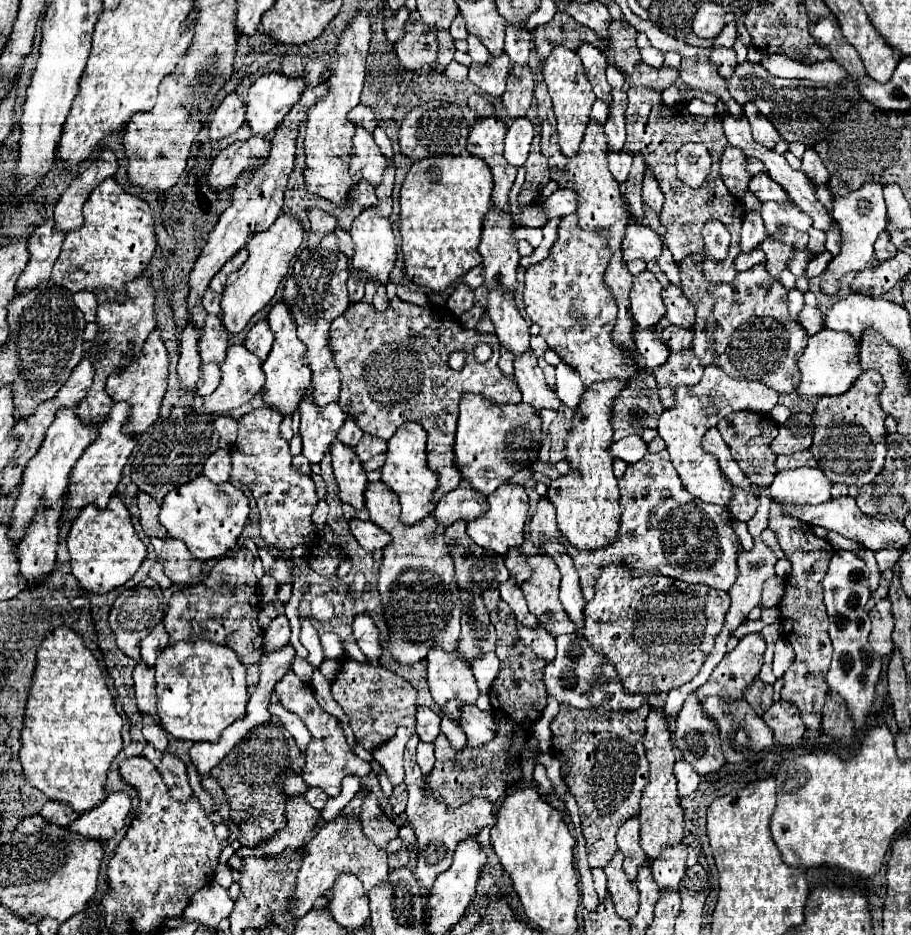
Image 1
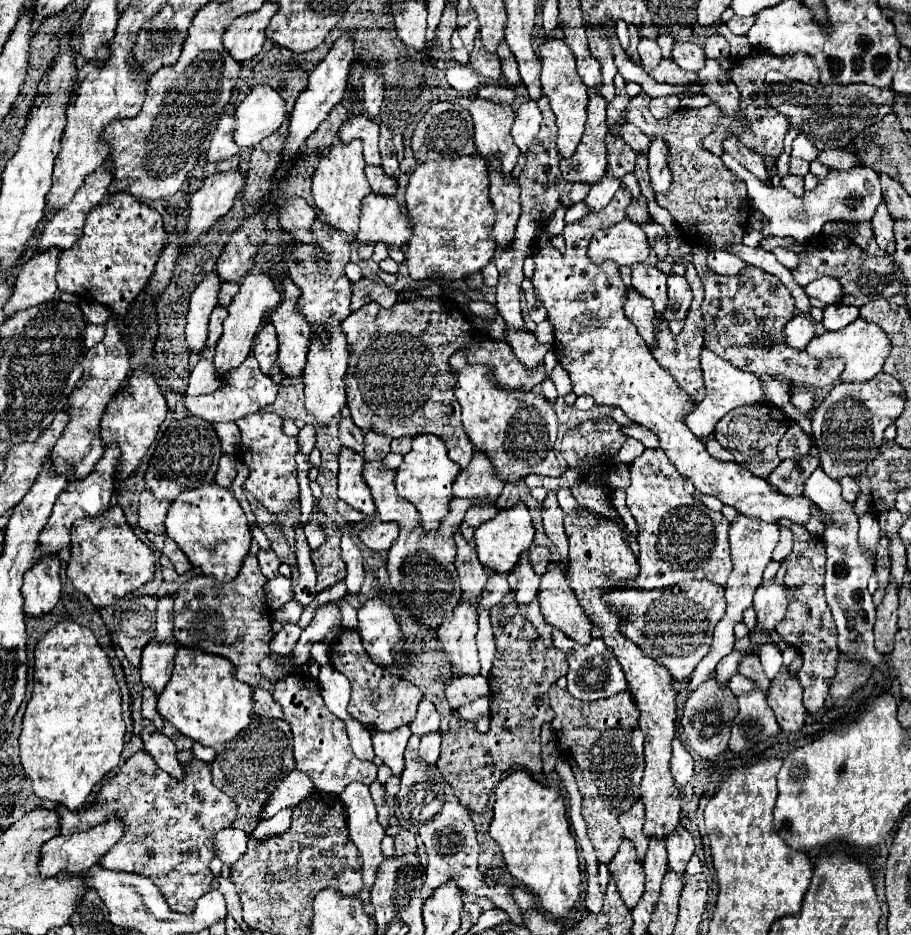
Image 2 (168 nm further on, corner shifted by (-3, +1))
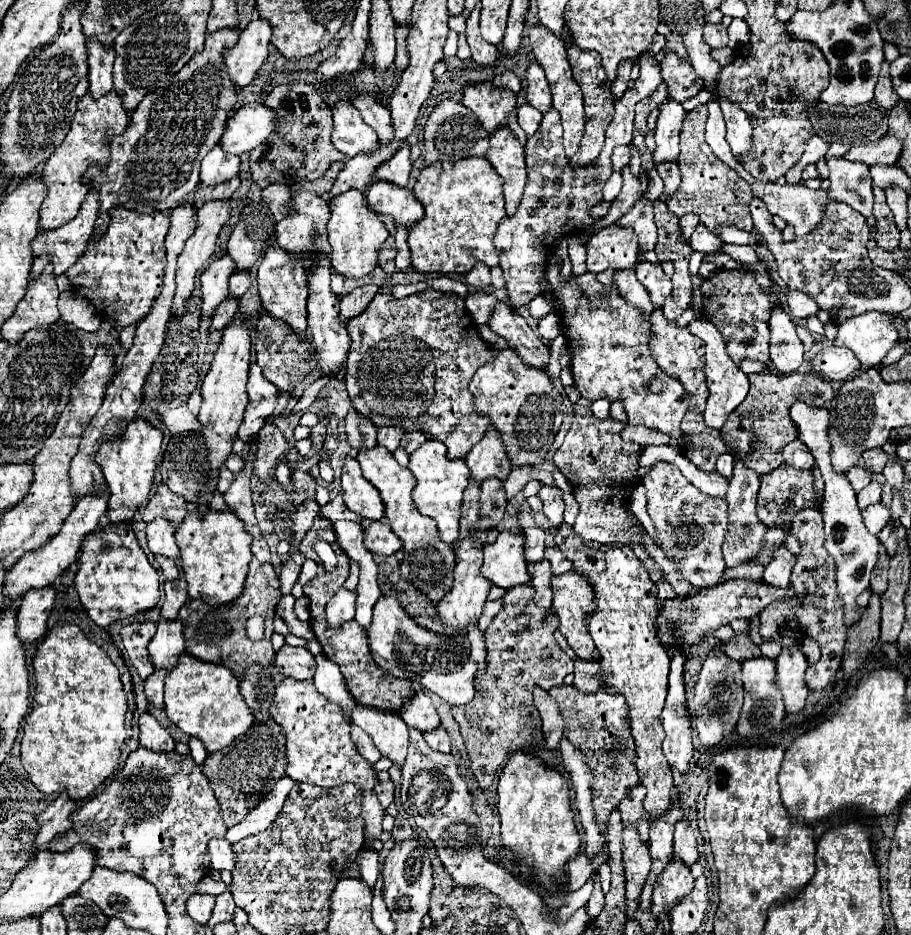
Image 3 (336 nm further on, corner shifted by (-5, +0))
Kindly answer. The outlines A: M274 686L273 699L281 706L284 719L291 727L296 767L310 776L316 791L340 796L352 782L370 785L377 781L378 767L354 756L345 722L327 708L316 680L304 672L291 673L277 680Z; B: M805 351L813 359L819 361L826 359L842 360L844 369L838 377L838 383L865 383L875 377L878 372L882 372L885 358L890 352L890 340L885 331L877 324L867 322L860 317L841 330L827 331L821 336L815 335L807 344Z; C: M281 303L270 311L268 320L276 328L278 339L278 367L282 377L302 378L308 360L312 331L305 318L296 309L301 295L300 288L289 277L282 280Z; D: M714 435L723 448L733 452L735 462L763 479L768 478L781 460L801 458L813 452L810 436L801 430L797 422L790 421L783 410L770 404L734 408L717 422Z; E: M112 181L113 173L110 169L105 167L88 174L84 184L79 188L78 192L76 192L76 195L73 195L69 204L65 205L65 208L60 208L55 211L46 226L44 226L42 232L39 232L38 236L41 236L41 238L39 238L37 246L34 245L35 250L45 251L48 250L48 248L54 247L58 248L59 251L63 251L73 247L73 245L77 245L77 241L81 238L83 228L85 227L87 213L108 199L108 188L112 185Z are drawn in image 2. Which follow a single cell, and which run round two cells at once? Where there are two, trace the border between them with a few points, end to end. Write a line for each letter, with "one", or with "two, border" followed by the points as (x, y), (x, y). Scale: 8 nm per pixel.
A: one
B: one
C: one
D: two, border (790, 421), (777, 444), (777, 454), (780, 460)
E: one

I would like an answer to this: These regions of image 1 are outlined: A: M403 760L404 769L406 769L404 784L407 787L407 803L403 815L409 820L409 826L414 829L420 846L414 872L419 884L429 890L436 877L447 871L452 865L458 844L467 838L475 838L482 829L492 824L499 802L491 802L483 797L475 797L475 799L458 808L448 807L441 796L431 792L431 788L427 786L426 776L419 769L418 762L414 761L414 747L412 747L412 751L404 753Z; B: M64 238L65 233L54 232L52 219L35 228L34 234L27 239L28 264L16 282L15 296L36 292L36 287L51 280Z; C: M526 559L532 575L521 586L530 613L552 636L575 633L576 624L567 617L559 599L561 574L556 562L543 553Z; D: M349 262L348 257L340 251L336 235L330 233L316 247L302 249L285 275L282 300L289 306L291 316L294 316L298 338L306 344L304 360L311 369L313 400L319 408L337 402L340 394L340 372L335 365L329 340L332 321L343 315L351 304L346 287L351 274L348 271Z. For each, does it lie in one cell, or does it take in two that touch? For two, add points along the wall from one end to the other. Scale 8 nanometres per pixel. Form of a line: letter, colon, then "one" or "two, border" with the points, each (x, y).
A: one
B: one
C: one
D: one

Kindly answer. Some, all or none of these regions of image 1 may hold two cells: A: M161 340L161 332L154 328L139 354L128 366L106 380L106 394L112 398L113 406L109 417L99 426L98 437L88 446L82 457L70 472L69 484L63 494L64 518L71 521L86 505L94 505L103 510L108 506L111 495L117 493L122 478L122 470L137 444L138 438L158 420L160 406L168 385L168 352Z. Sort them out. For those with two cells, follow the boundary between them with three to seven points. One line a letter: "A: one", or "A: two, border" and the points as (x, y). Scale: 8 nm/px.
A: two, border (113, 402), (123, 400), (129, 405), (129, 415), (122, 425), (122, 430), (137, 439)

